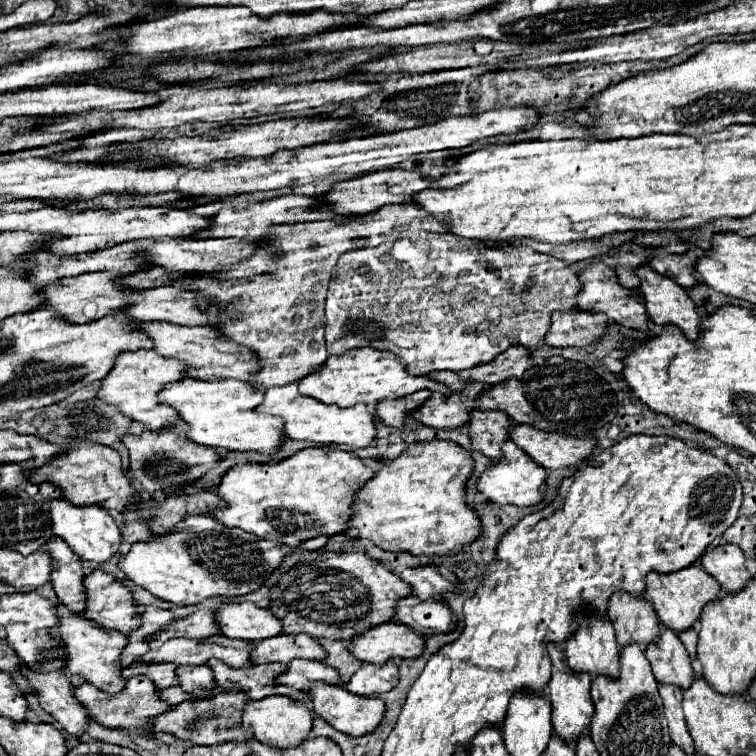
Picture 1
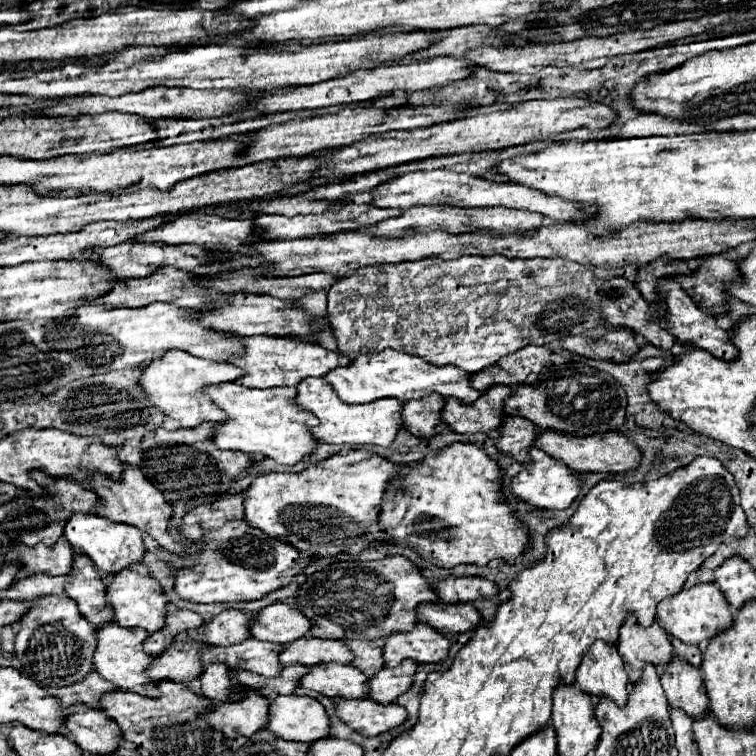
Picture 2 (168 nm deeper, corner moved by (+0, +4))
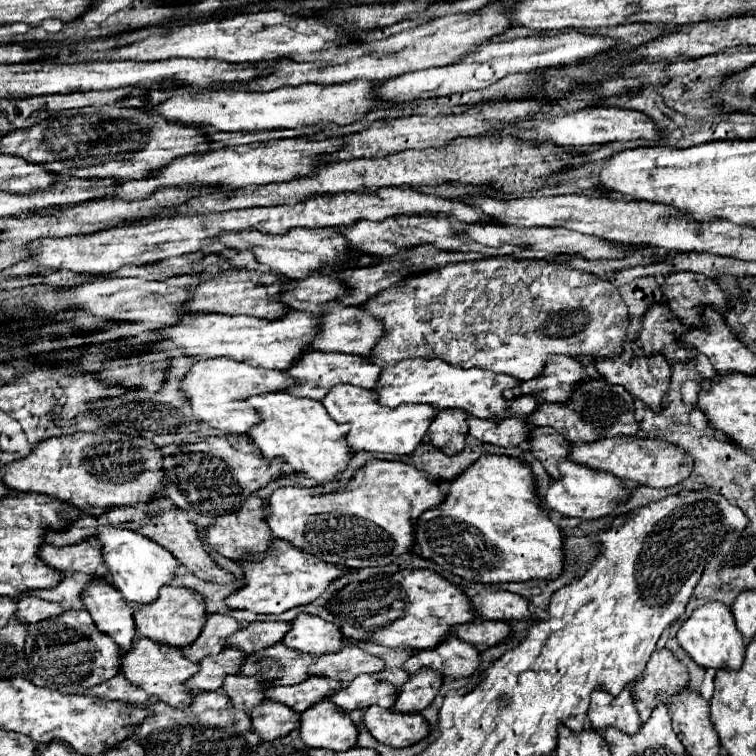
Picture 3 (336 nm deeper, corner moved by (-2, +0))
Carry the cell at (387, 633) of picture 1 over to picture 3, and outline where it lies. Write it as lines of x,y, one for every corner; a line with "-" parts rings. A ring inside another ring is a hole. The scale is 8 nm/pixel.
447,635
437,647
413,651
403,663
403,669
413,675
419,667
429,667
443,677
469,677
477,671
479,651
477,647
459,641
455,635

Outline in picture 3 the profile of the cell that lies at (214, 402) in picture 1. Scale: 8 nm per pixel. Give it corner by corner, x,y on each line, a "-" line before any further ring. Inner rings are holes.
263,393
245,399
245,403
251,405
261,417
261,421
253,425
247,435
251,443
259,447
263,457
281,457
289,467
293,467
295,473
311,477
317,483
331,481
347,467
353,453
345,443
345,431
349,431
349,427
335,423
319,401
287,393

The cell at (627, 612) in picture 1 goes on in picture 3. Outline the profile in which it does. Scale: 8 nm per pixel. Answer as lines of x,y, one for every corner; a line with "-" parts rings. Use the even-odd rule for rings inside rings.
655,649
643,673
633,683
633,699
641,721
649,719
653,705
669,703
671,695
689,685
687,667
667,649

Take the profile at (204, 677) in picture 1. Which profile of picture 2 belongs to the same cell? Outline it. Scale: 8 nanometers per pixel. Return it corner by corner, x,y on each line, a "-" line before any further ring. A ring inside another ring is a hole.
223,663
209,665
201,679
201,693
211,701
223,701
227,699
229,691
239,691
237,683
231,679
231,669
227,669

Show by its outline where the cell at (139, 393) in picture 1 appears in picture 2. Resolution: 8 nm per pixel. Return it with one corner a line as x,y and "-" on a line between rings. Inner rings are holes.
167,351
159,361
153,361
151,365
147,365
139,383
147,399
159,411
163,411
167,417
177,419
181,427
197,427
205,421
223,423
223,419
227,419
223,411
215,407
215,403
211,403
211,397
205,393
205,387
219,385
219,383
233,383
241,377
243,377
243,369
231,363
199,359
195,355
187,355
185,351

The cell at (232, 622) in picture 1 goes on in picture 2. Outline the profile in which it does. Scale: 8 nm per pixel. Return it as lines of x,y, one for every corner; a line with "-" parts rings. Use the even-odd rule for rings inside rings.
273,603
259,611
253,623
253,637
271,643
291,643
301,637
311,637
311,619
295,605

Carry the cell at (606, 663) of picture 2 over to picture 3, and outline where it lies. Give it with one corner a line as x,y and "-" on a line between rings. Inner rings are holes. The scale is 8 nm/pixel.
625,687
617,697
609,691
595,689
591,693
589,723
597,731
605,727
617,727
625,733
637,733
641,719
631,697
631,687

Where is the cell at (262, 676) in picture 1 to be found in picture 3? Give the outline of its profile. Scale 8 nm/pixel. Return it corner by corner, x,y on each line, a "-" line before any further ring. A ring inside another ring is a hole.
313,675
297,685
269,687
265,691
265,697
271,701
277,701
277,703
283,703
287,707
293,707
293,711
301,713
301,711
305,711
305,707
319,703
325,695
329,695
329,691
337,691
337,687
341,687
341,683
337,683
335,679
325,679
321,675

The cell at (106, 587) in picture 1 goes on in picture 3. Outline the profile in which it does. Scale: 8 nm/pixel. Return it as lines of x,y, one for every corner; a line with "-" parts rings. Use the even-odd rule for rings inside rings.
165,585
165,587
161,587
159,597
153,603
147,603
147,605
141,605
135,609
133,619
135,619
135,629
137,629
139,637
147,637
157,643
165,643
165,645
173,645
173,647
183,647
197,639
197,635
201,631
201,623
205,623
205,615
207,615
207,611
203,607
201,595
197,595
185,587

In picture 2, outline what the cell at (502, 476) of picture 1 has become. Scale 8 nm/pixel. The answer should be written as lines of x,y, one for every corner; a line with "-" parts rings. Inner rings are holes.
531,447
529,453
533,457
533,463
527,465
517,477
513,477
511,481
513,493
525,503
541,507
541,509
569,509
583,487
581,477
575,471
571,471
565,463
553,459
551,455
547,455
545,451
537,447

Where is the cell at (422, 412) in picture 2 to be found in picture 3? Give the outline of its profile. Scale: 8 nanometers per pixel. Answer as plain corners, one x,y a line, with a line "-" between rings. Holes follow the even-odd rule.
439,409
429,425
429,443
447,455
455,455
465,447
467,413
457,409

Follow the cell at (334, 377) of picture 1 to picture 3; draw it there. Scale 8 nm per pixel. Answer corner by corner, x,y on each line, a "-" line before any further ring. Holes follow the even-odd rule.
403,359
383,367
373,393
377,395
377,403
387,407
397,407
401,403
427,403
437,409
457,407
479,419
489,419
505,415
507,401
503,399
503,389
515,387
517,383
519,379
513,379
509,375
449,367
441,359

